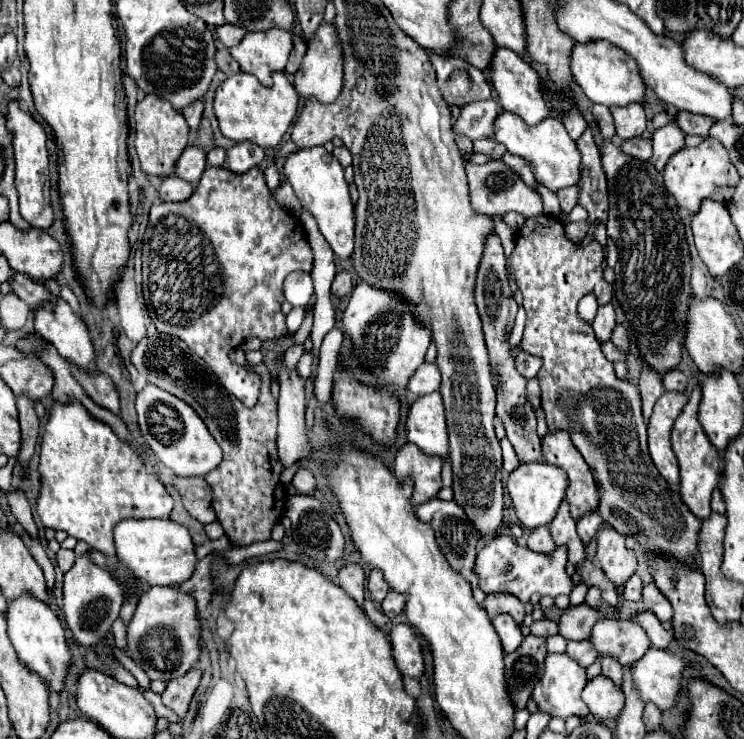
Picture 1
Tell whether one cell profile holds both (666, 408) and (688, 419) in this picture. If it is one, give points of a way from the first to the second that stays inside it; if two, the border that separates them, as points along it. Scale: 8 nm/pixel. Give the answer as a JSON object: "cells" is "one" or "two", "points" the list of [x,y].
{"cells":"two","points":[[679,488],[680,468],[678,458],[672,449],[671,434],[674,423],[678,415],[684,410],[689,397]]}

